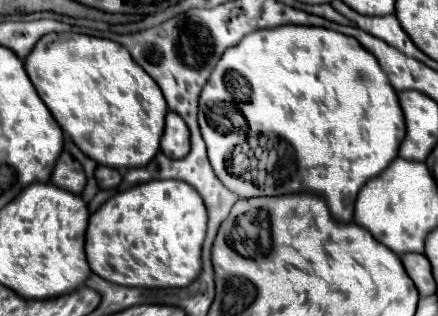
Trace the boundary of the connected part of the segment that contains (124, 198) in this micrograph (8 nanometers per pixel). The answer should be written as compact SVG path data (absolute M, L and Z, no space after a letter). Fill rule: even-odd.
M148 181L110 197L90 215L86 231L86 259L90 269L106 281L126 287L188 287L202 271L200 251L206 235L206 207L202 197L184 181Z

